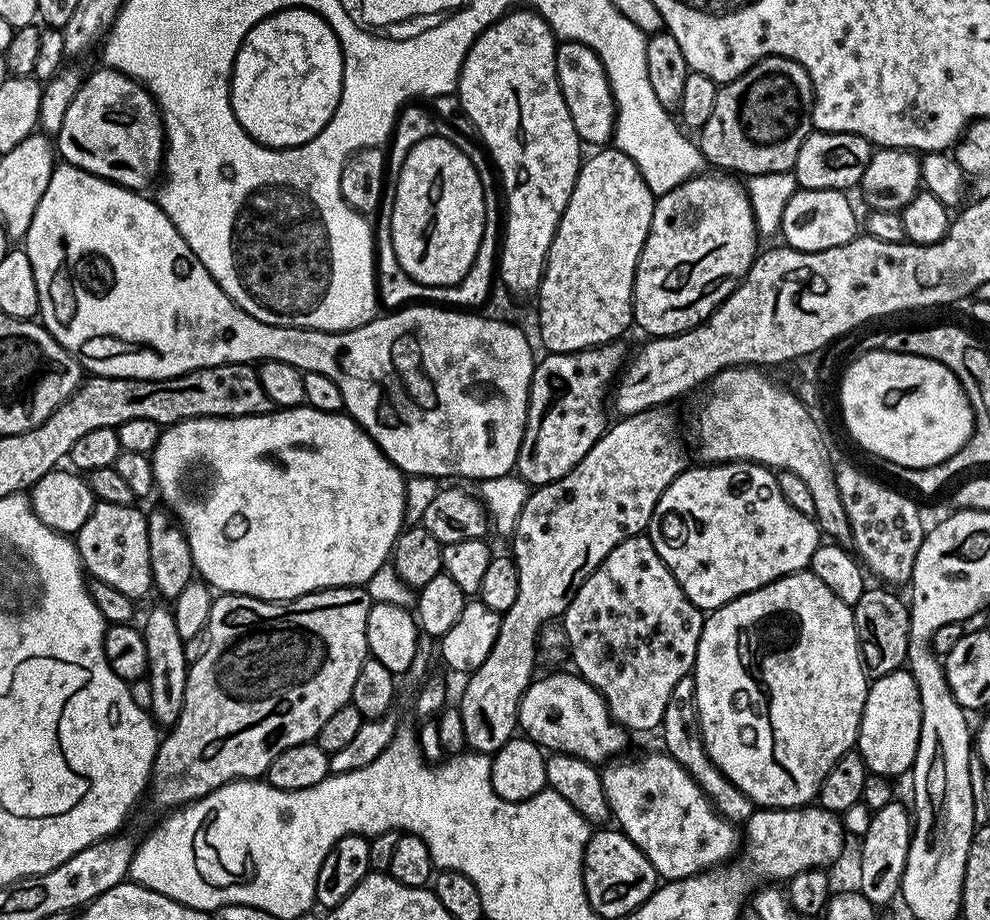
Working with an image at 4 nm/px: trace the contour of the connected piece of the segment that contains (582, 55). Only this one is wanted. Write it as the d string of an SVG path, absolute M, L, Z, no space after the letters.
M573 40L557 43L556 73L566 98L566 106L570 110L570 118L574 122L574 130L578 130L581 141L585 145L607 145L616 135L616 103L598 54L594 54L590 46Z

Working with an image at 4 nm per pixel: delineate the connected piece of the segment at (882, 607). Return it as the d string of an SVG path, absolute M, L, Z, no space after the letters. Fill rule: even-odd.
M884 586L865 587L862 598L851 605L854 618L854 630L860 643L860 661L864 664L864 675L869 678L885 676L901 671L905 667L904 659L910 656L910 618L909 605L895 596L895 591Z

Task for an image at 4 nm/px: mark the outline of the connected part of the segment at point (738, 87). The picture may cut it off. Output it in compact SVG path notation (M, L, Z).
M767 56L717 91L714 111L710 113L706 126L698 132L700 153L709 165L717 164L720 167L717 169L732 174L745 172L745 177L748 178L765 176L771 172L792 172L796 167L798 150L802 150L802 142L806 142L808 133L813 131L813 111L810 74L806 74L803 66L790 58Z

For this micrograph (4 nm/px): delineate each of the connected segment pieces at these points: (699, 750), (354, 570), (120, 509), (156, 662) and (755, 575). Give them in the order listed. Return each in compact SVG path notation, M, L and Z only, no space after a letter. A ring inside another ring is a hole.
M690 674L686 678L681 678L674 686L674 690L670 693L670 702L666 702L666 714L662 714L658 735L664 739L663 751L667 752L670 758L674 758L674 762L678 762L678 766L682 766L682 770L686 770L690 778L694 778L694 782L698 782L702 794L706 794L713 810L722 819L742 826L757 812L758 809L752 800L746 798L746 794L742 794L742 790L738 790L738 786L734 786L734 782L730 782L730 778L726 778L726 774L722 774L718 766L714 766L710 754L706 754L696 705L695 675Z
M307 406L299 408L282 408L266 413L265 416L231 416L230 418L190 418L183 420L177 424L167 425L161 431L158 442L151 452L152 469L154 470L154 478L156 479L156 492L165 500L167 511L176 517L179 525L183 528L186 538L190 542L190 554L192 555L192 567L198 573L199 579L205 584L211 586L220 594L235 594L238 596L253 596L259 600L293 600L299 596L305 596L311 592L318 592L322 588L351 588L353 586L367 585L368 580L380 568L385 567L389 563L392 555L392 547L396 545L402 529L406 524L406 513L408 511L408 486L406 483L405 473L401 472L386 458L386 454L376 443L370 438L370 434L364 432L364 427L357 424L351 416L344 412L323 412L322 410L314 410Z
M97 503L90 518L80 531L75 533L74 543L80 551L81 561L89 577L122 590L122 594L133 598L153 591L152 571L150 570L150 542L148 541L148 518L136 506L114 506Z
M152 608L148 617L142 623L144 641L146 642L146 658L148 659L148 671L146 684L148 688L148 704L151 717L157 725L171 726L178 722L182 714L182 702L186 698L186 678L190 664L186 660L184 639L178 634L177 623L173 609Z
M747 460L700 467L704 468L685 468L681 476L676 476L674 482L666 486L646 529L654 542L654 550L658 550L662 562L666 562L695 608L721 608L742 594L758 590L783 576L803 572L811 565L814 550L822 543L822 533L813 517L794 510L794 506L782 498L773 469Z

